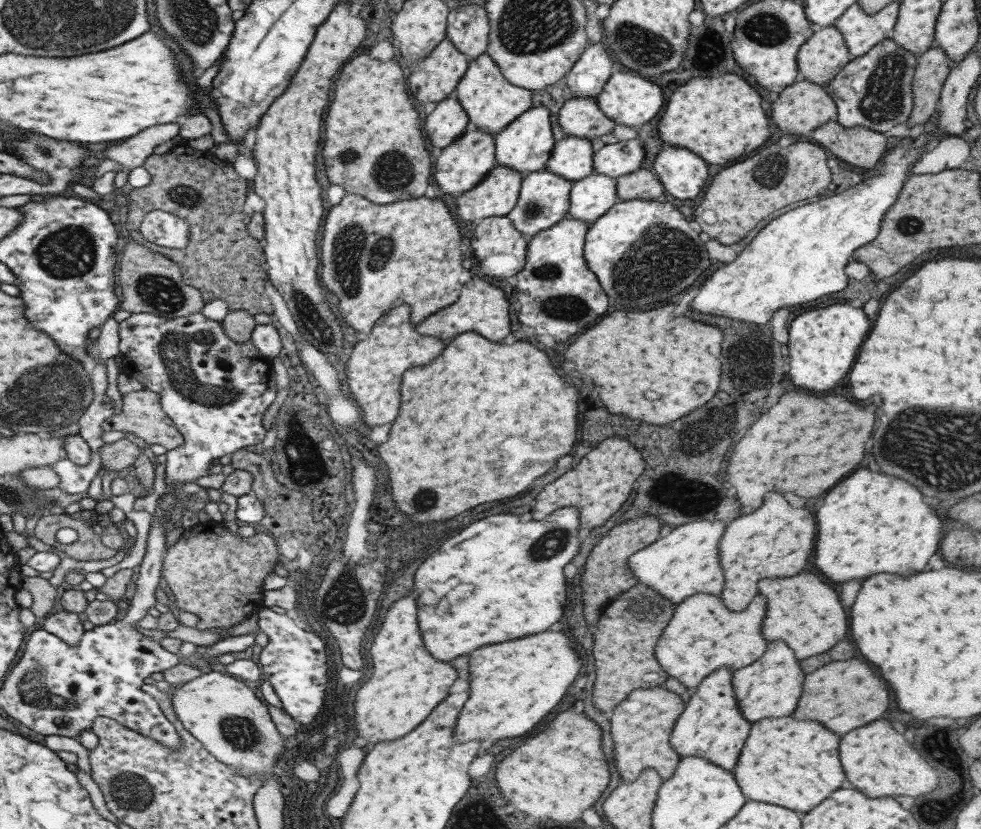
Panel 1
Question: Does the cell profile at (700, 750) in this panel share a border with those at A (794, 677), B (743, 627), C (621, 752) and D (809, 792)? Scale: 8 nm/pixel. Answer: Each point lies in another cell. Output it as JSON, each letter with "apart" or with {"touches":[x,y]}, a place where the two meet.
{"A":{"touches":[736,700]},"B":{"touches":[710,673]},"C":{"touches":[670,733]},"D":{"touches":[741,747]}}

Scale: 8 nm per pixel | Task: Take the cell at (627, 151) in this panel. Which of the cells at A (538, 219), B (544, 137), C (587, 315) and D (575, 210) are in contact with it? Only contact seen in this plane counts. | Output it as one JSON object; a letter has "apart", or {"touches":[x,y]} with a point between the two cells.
{"A":"apart","B":"apart","C":"apart","D":{"touches":[603,174]}}

